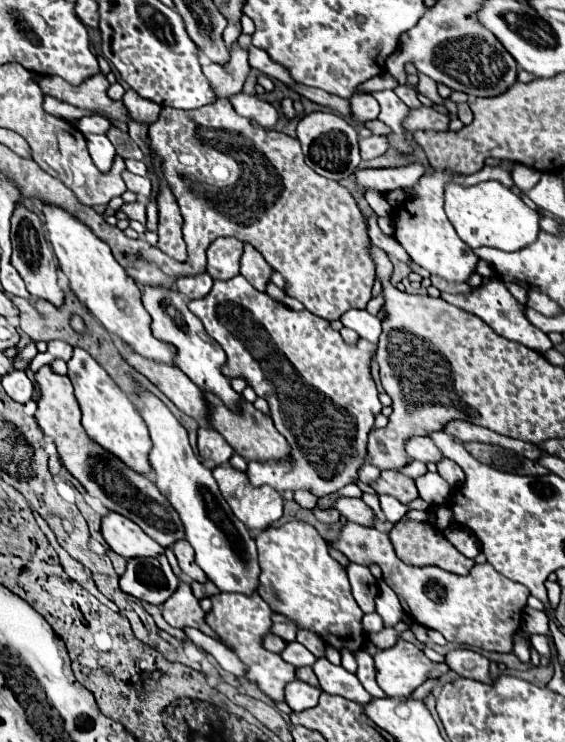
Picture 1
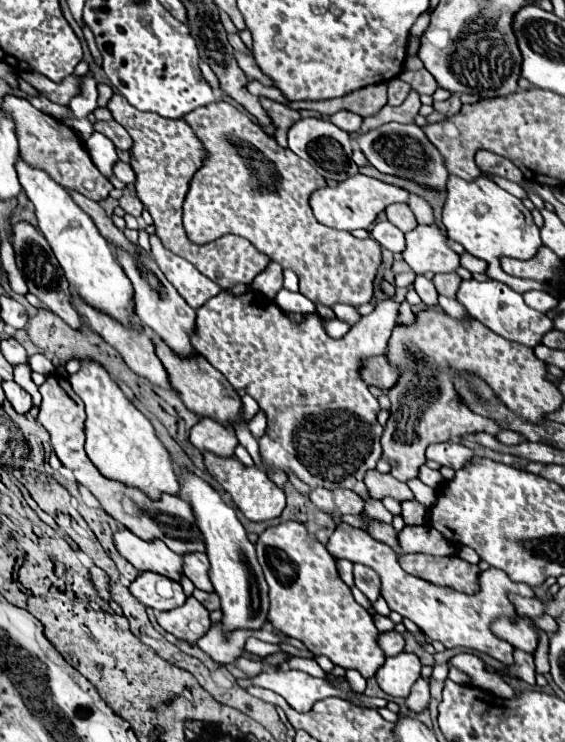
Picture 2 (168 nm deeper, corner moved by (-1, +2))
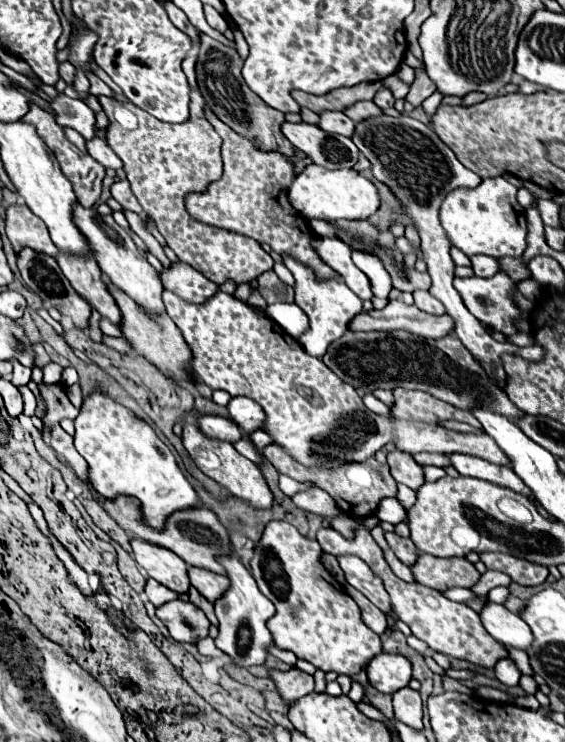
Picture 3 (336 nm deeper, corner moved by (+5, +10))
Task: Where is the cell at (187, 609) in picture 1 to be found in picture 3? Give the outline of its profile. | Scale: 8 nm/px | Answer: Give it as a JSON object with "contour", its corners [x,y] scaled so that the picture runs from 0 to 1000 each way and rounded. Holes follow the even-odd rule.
{"contour":[[[320,807],[285,815],[278,821],[278,832],[292,840],[292,845],[299,848],[299,856],[317,867],[324,864],[345,867],[366,858],[366,850],[373,842],[363,826],[349,815]]]}

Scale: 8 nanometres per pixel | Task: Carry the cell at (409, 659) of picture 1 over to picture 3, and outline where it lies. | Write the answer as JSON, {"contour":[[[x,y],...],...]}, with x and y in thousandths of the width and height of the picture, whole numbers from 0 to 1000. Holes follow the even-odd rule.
{"contour":[[[674,880],[650,896],[657,926],[674,934],[699,934],[727,918],[727,891],[710,880]]]}

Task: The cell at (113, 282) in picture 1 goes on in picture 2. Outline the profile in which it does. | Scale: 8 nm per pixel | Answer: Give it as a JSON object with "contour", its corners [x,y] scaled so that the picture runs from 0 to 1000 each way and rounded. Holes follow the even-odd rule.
{"contour":[[[37,212],[27,220],[34,247],[41,257],[48,260],[51,271],[62,276],[62,290],[69,298],[69,309],[76,311],[80,322],[87,325],[104,357],[115,365],[115,373],[129,384],[129,389],[165,414],[179,416],[182,422],[196,425],[218,438],[232,438],[239,443],[253,443],[235,419],[235,406],[232,406],[232,379],[218,368],[214,357],[207,354],[196,330],[179,319],[172,311],[165,295],[126,268],[115,252],[97,247],[76,228],[51,222]]]}

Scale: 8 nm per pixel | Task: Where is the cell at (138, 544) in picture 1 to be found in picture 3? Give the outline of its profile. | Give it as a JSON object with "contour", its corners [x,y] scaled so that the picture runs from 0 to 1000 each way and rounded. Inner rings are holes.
{"contour":[[[232,726],[232,737],[235,753],[250,767],[260,770],[264,778],[281,786],[292,786],[313,799],[327,799],[335,794],[331,759],[317,748],[285,735],[271,735],[250,726]]]}

